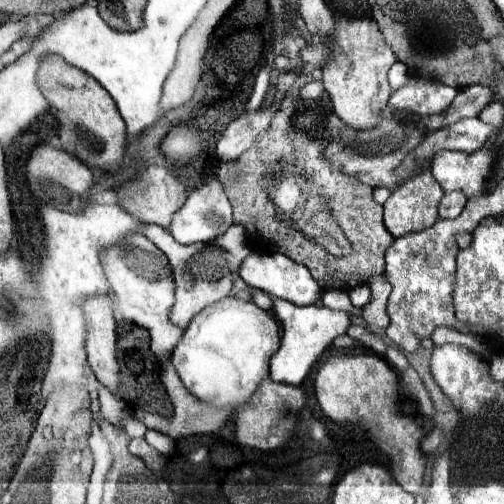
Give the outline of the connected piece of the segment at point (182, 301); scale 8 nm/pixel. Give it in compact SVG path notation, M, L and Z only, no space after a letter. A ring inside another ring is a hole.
M141 226L143 234L161 250L165 252L165 256L169 258L169 264L173 268L173 276L175 276L175 306L173 306L173 312L171 312L171 318L173 322L179 326L179 328L187 328L187 324L191 322L191 318L195 314L199 314L205 306L217 302L219 298L225 298L225 290L227 294L231 292L231 284L233 284L233 274L237 274L239 270L239 264L243 262L243 258L251 252L249 246L247 246L247 236L245 236L245 230L243 226L231 226L223 236L225 236L225 242L223 238L219 238L217 242L213 244L195 244L195 246L183 246L179 242L175 242L175 238L159 228L159 226ZM225 270L227 270L227 282L225 282Z

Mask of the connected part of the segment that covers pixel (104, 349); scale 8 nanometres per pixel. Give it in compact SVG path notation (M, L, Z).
M89 298L85 302L87 316L87 356L97 380L117 396L121 390L117 364L117 334L109 298Z

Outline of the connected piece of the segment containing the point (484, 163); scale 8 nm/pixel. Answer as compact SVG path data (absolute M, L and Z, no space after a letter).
M491 146L483 154L459 154L459 152L437 152L431 162L431 174L437 178L445 192L463 190L467 196L483 192L485 176L491 164Z

